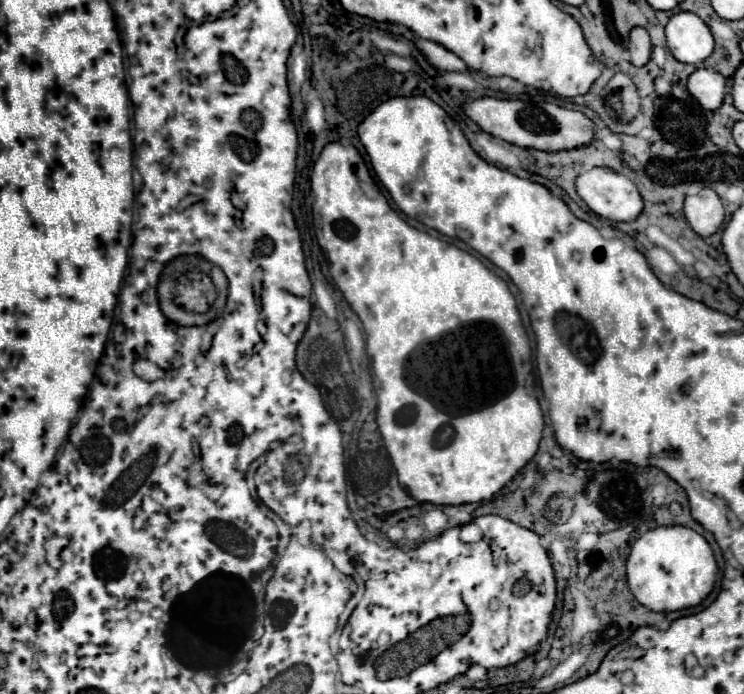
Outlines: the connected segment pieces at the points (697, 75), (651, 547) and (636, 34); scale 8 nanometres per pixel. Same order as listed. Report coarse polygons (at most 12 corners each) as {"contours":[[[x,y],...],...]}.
{"contours":[[[696,69],[690,95],[708,111],[720,107],[726,79],[714,69]],[[694,529],[646,531],[626,575],[650,611],[700,605],[716,561]],[[642,27],[632,29],[628,51],[636,67],[648,63],[652,45]]]}

